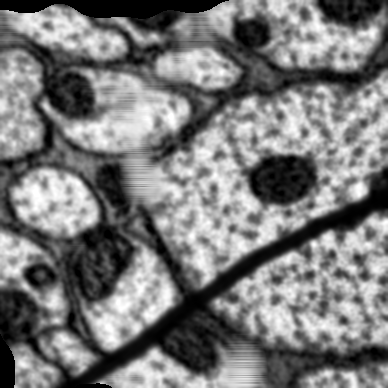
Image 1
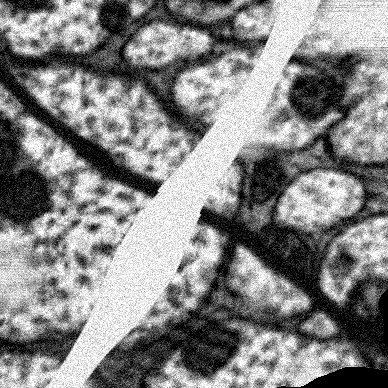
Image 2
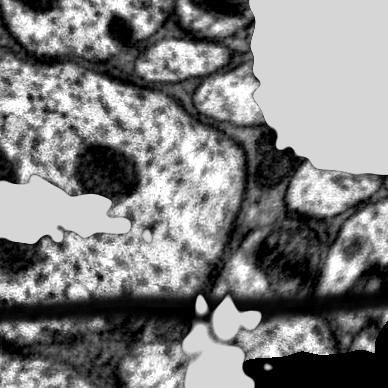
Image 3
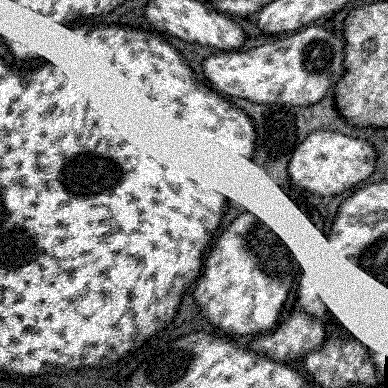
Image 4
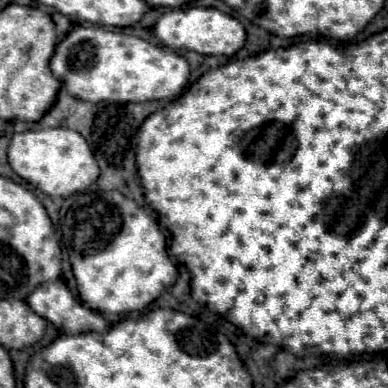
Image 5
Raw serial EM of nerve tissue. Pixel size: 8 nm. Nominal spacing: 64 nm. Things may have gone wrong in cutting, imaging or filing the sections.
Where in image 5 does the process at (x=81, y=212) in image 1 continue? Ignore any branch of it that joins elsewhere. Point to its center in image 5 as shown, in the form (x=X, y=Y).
(x=58, y=161)

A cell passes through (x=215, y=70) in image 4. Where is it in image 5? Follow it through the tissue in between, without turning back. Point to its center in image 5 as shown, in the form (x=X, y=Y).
(x=96, y=64)

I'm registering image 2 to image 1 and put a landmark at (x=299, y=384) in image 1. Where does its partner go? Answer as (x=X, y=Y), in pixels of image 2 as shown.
(x=96, y=381)

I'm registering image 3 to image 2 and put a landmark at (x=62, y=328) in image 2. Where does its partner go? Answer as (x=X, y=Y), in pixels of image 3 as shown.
(x=63, y=328)

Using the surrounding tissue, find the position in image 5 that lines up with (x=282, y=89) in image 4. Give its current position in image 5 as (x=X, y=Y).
(x=110, y=86)

